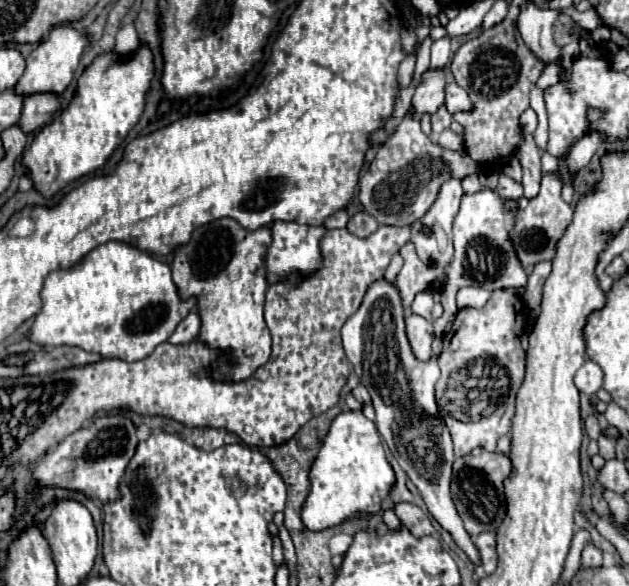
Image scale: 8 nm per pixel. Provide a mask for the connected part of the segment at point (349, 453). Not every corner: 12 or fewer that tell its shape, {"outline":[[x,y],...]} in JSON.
{"outline":[[333,420],[301,512],[309,530],[379,514],[395,486],[377,426]]}

